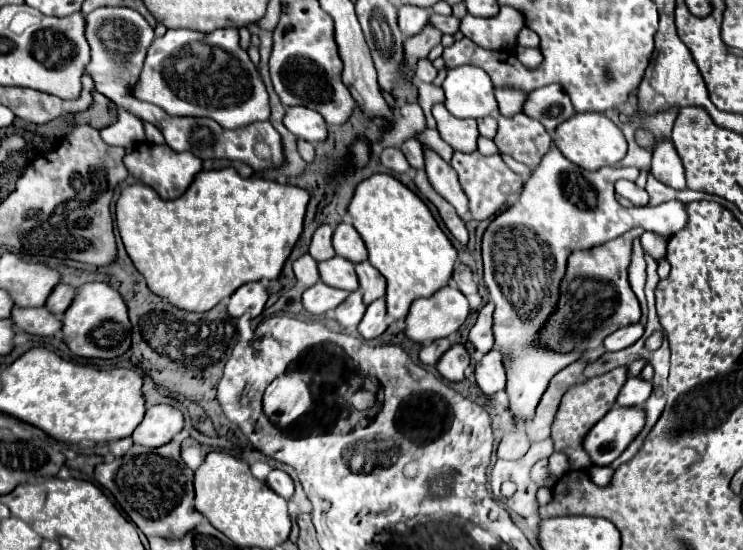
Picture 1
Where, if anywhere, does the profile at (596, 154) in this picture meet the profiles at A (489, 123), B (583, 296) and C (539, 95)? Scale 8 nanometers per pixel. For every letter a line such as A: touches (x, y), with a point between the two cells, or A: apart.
A: apart
B: apart
C: touches (562, 122)

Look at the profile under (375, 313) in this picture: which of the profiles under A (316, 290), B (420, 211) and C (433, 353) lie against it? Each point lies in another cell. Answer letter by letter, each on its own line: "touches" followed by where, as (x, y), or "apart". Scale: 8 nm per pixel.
A: apart
B: touches (386, 308)
C: apart

